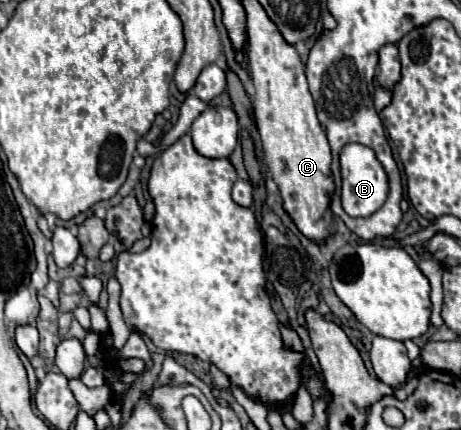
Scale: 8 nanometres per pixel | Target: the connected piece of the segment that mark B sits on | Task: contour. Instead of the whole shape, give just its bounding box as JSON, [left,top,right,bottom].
[340,144,388,218]

